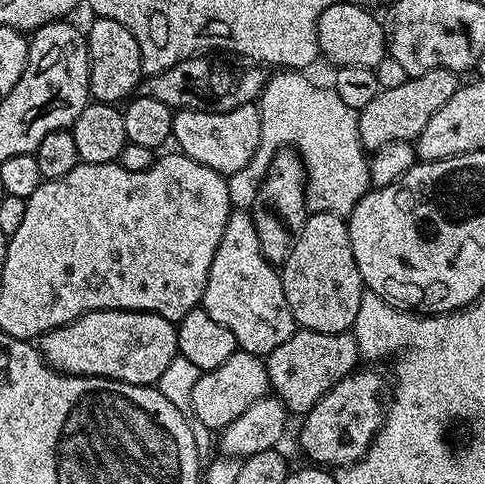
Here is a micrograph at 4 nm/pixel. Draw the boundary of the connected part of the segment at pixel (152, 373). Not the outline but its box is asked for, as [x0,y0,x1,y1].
[40,310,178,386]

